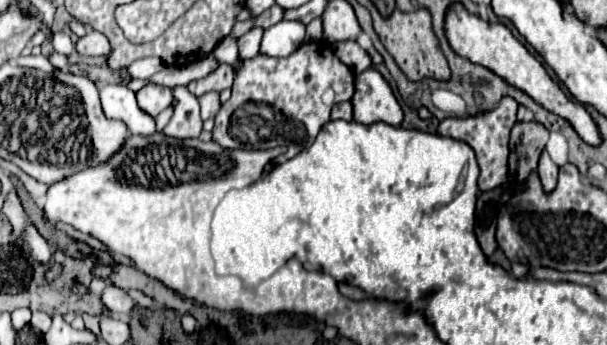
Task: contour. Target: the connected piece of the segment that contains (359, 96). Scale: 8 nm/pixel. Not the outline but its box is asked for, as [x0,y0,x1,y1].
[352,70,404,126]

